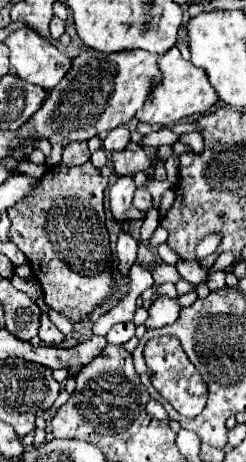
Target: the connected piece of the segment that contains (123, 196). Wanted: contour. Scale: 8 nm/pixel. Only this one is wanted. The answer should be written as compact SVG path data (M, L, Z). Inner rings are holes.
M128 176L118 178L110 188L110 210L114 214L114 220L118 222L136 222L144 220L146 214L132 206L132 194L134 194L134 180Z

